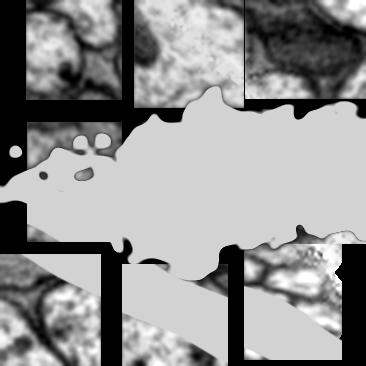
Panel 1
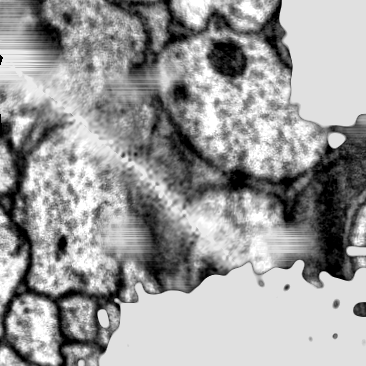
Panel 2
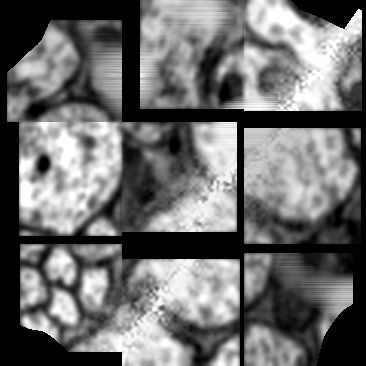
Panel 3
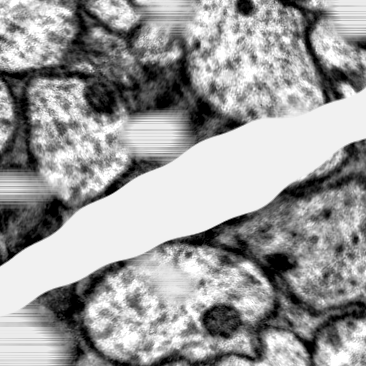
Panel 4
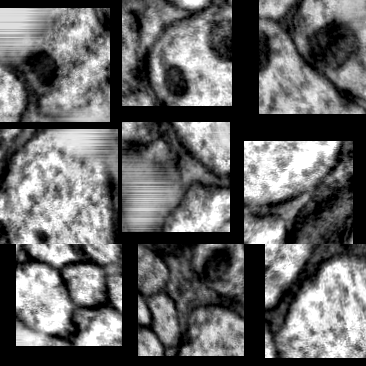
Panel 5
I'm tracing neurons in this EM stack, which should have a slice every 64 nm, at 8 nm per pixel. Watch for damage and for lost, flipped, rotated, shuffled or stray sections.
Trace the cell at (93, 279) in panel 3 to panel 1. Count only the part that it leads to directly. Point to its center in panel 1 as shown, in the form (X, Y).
(300, 282)

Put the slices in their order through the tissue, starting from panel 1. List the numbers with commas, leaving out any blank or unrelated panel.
1, 4, 2, 5, 3

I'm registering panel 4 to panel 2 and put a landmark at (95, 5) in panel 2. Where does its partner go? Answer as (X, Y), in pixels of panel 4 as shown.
(365, 295)

